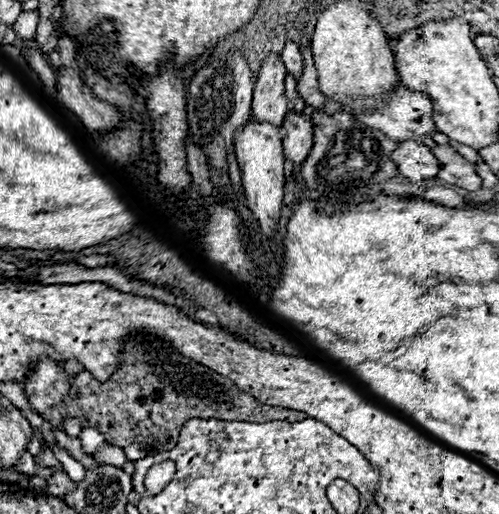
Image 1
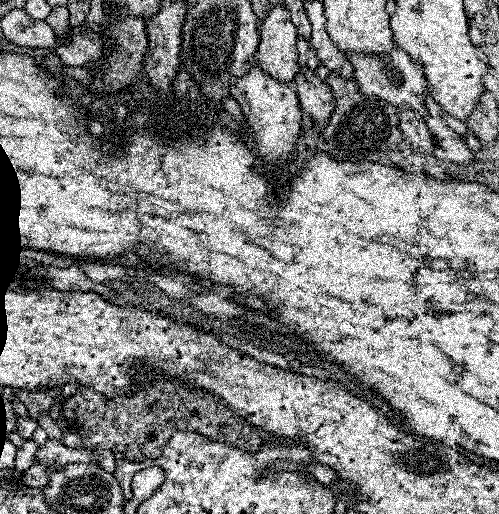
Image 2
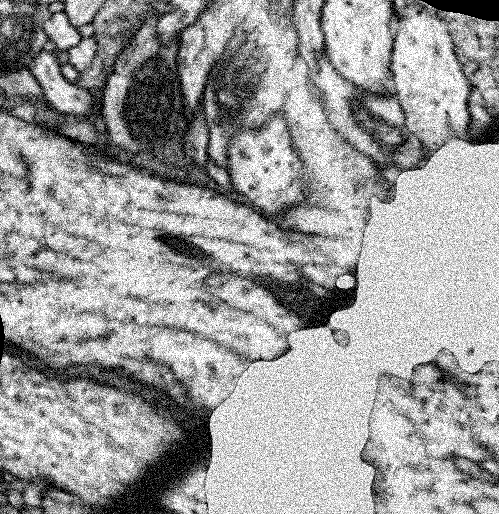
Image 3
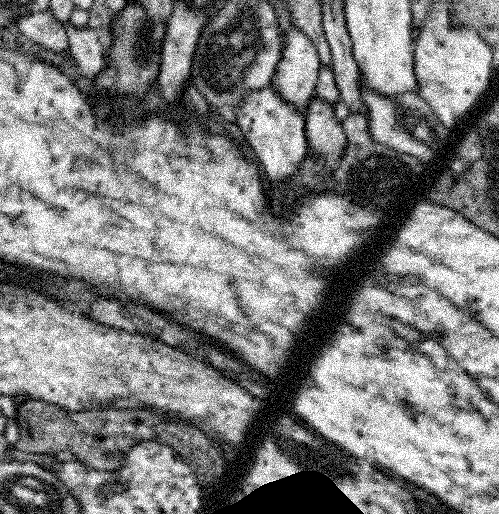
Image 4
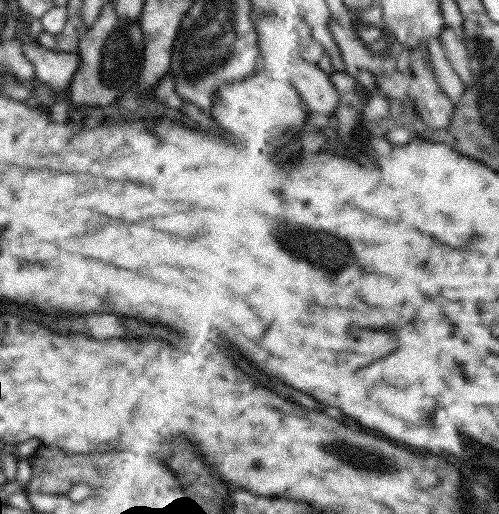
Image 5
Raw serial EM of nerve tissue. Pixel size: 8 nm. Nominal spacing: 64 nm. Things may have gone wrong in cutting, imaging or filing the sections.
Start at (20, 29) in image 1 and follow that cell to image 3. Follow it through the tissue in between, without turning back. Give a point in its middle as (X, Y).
(81, 56)

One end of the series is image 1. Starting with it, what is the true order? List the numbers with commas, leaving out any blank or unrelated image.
1, 2, 4, 5, 3

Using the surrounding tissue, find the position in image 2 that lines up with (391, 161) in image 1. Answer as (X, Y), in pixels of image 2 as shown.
(398, 137)

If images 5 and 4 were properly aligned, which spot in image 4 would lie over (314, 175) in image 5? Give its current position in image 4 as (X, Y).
(305, 203)

